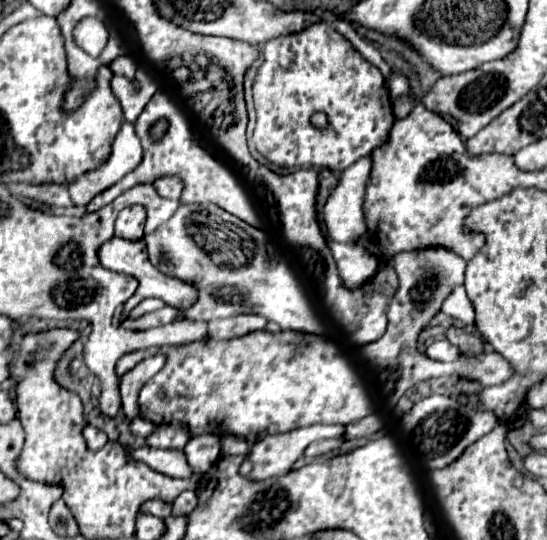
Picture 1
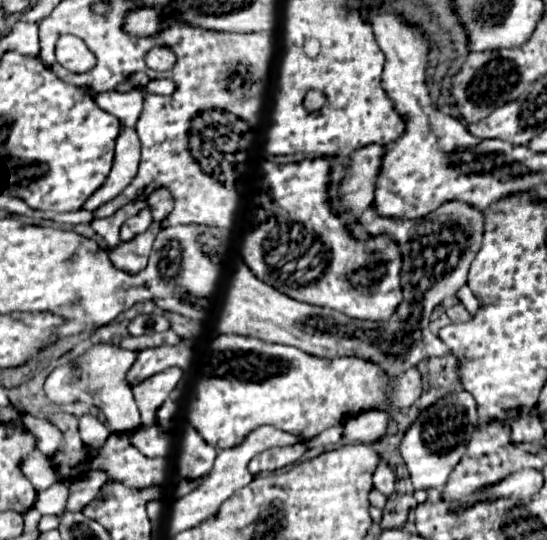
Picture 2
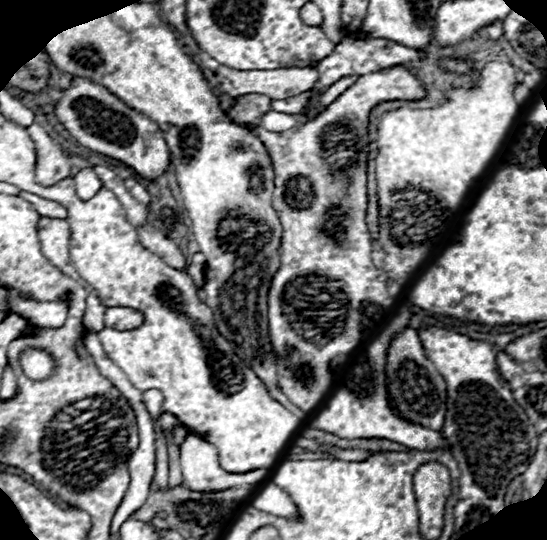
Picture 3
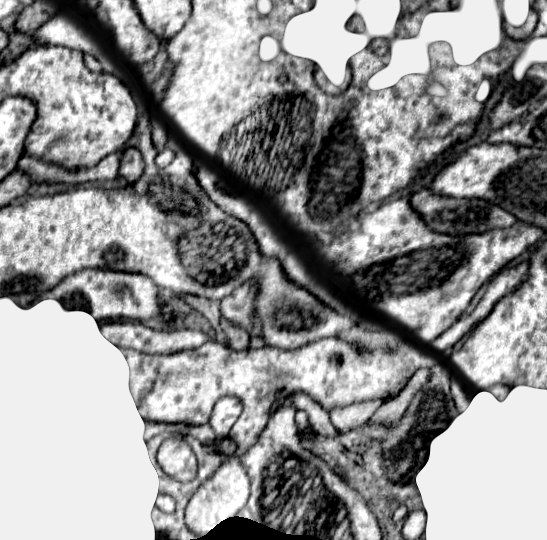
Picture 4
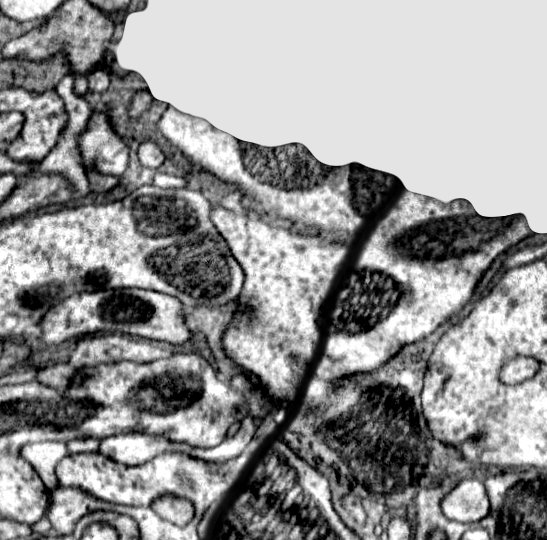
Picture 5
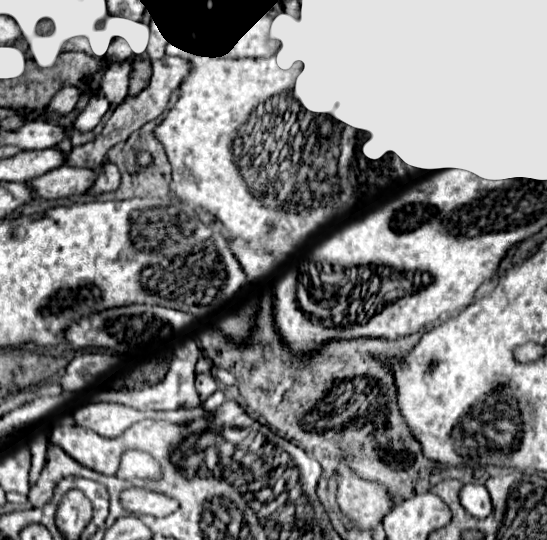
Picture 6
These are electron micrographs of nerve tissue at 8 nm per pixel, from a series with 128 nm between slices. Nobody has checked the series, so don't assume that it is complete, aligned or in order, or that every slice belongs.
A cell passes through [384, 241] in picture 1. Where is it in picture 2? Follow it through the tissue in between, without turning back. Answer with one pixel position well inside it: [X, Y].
[436, 162]

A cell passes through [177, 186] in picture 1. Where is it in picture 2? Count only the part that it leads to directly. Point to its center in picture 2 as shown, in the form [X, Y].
[161, 201]

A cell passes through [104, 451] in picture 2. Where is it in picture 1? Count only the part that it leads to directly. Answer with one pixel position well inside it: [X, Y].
[172, 463]

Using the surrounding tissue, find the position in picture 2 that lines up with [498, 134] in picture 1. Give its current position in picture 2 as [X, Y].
[501, 123]

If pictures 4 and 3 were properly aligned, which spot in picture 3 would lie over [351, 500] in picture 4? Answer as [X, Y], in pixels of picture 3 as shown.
[128, 473]

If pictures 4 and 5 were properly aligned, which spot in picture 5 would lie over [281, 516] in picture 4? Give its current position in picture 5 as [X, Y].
[257, 516]

